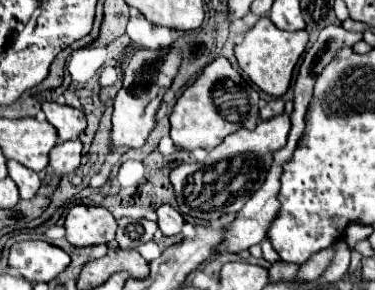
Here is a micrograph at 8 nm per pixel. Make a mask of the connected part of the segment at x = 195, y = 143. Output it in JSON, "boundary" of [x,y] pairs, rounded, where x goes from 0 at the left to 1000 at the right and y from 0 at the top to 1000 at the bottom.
{"boundary":[[[579,197],[557,217],[536,259],[483,321],[456,383],[456,479],[483,514],[568,514],[611,459],[659,438],[675,445],[691,424],[691,321],[643,266],[605,197]]]}

